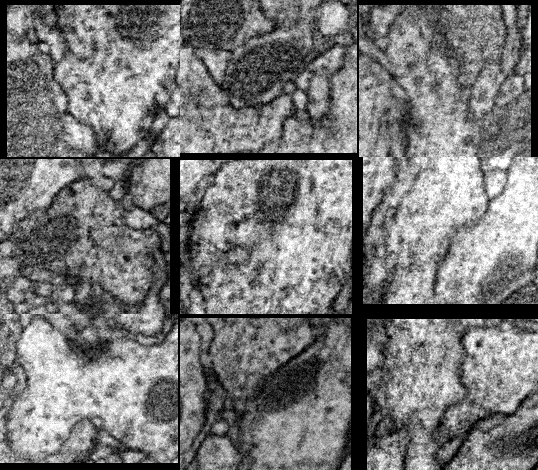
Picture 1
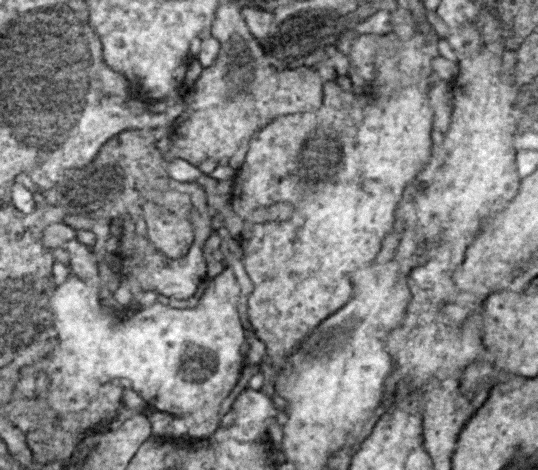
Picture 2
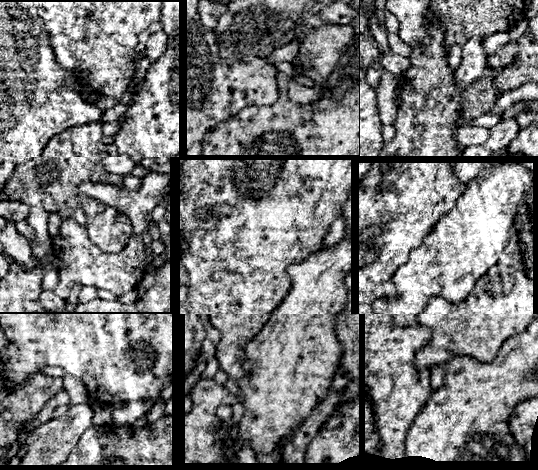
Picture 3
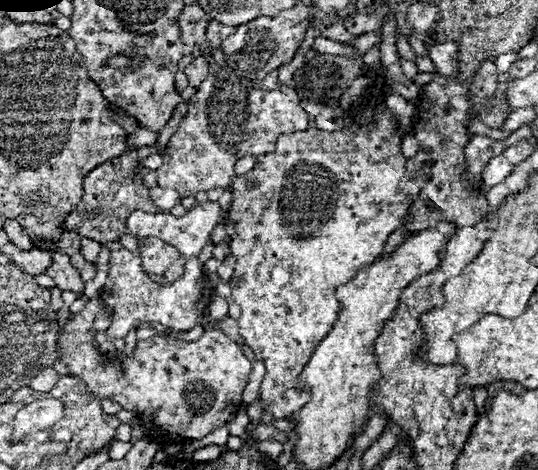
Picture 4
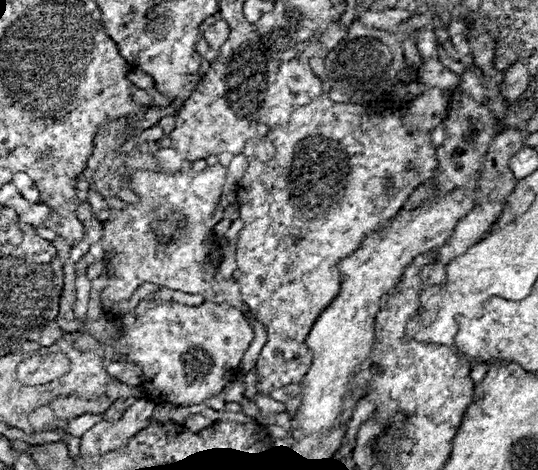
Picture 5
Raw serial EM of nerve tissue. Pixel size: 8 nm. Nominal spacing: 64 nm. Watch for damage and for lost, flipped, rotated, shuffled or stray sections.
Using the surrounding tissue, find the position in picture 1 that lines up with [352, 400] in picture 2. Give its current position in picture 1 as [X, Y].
[317, 442]

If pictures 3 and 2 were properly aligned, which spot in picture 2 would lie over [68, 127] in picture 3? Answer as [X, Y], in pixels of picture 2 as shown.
[120, 130]

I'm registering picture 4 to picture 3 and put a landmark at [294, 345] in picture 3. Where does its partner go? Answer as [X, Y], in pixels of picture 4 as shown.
[338, 378]

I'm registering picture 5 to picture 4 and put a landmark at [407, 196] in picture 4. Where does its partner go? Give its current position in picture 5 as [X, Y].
[419, 173]

